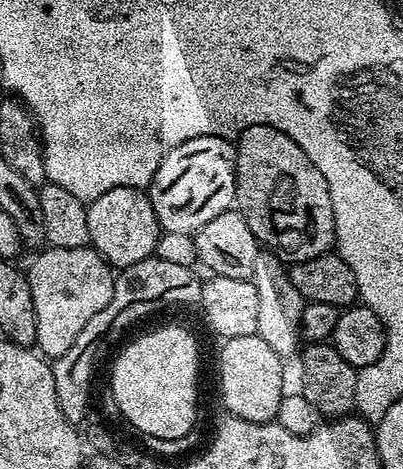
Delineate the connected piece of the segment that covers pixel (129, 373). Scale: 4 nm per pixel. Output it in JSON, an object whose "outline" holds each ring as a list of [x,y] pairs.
{"outline":[[[162,326],[130,342],[118,354],[108,389],[114,394],[123,419],[130,421],[142,434],[174,442],[186,438],[198,418],[198,342],[182,326]]]}

